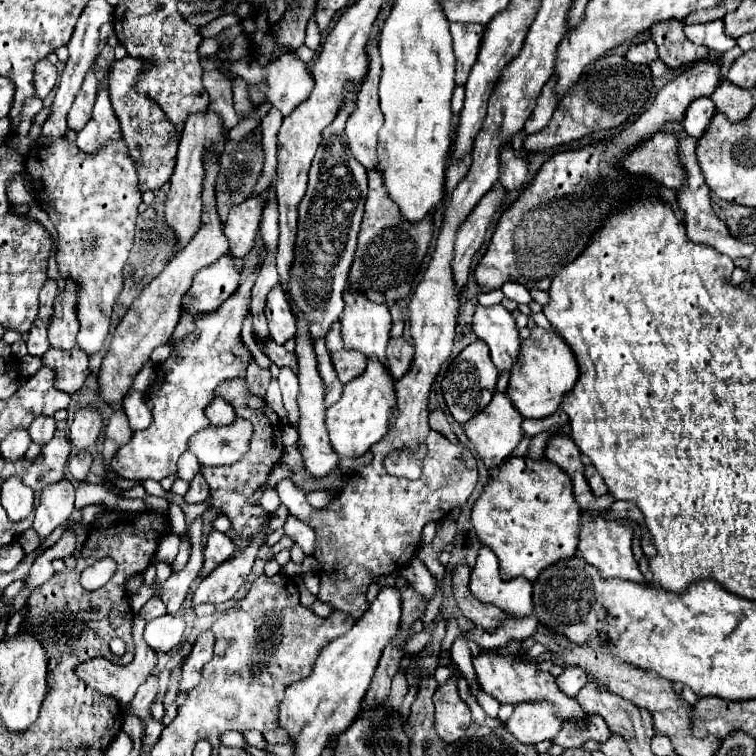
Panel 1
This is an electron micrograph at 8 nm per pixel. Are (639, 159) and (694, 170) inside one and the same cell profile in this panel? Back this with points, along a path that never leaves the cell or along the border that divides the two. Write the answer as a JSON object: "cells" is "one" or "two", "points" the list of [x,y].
{"cells":"two","points":[[662,130],[680,138],[679,155],[681,163],[685,167],[687,180],[683,187],[676,192]]}

